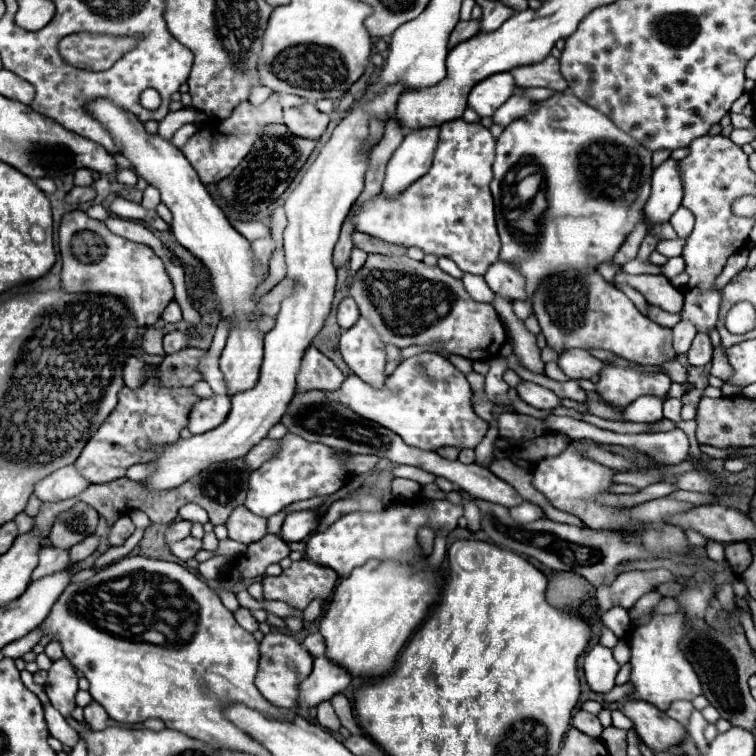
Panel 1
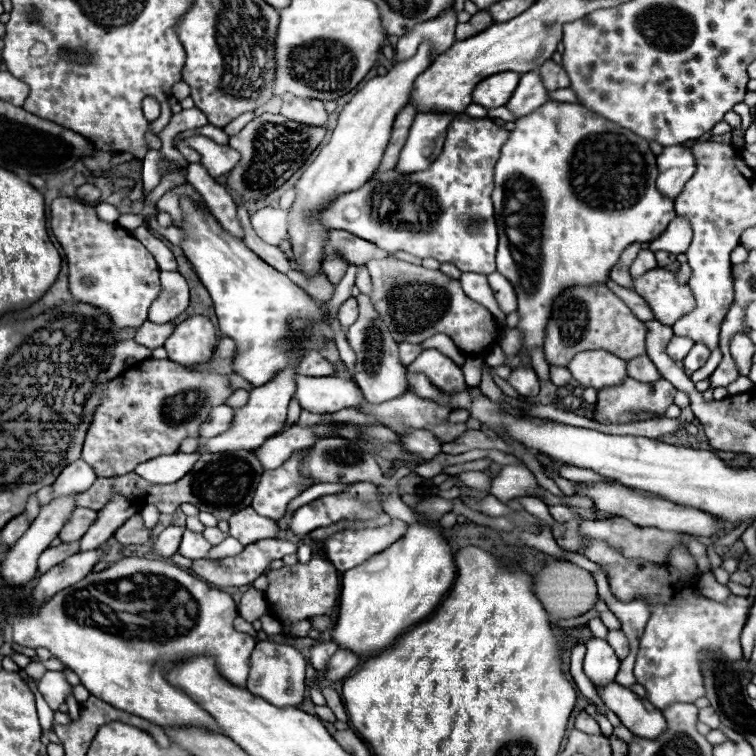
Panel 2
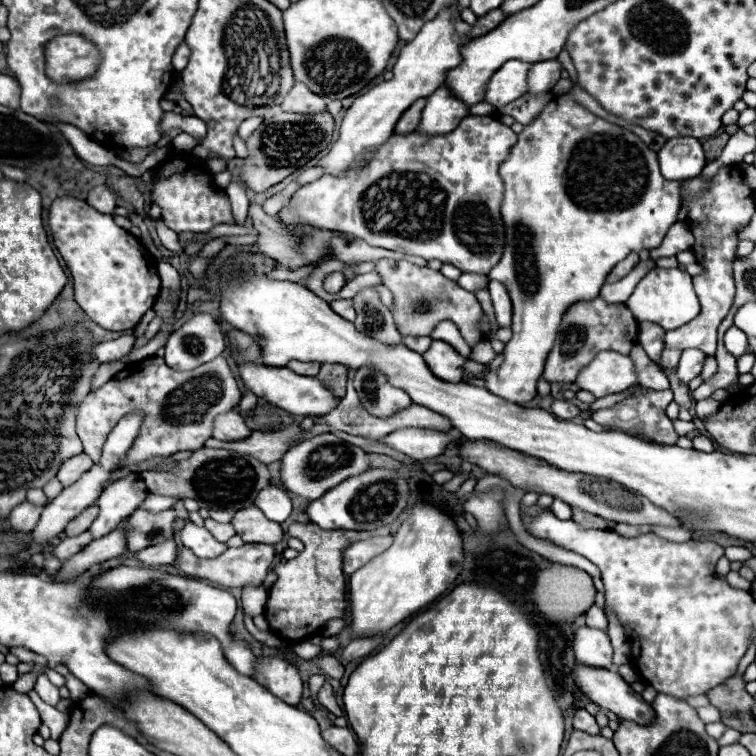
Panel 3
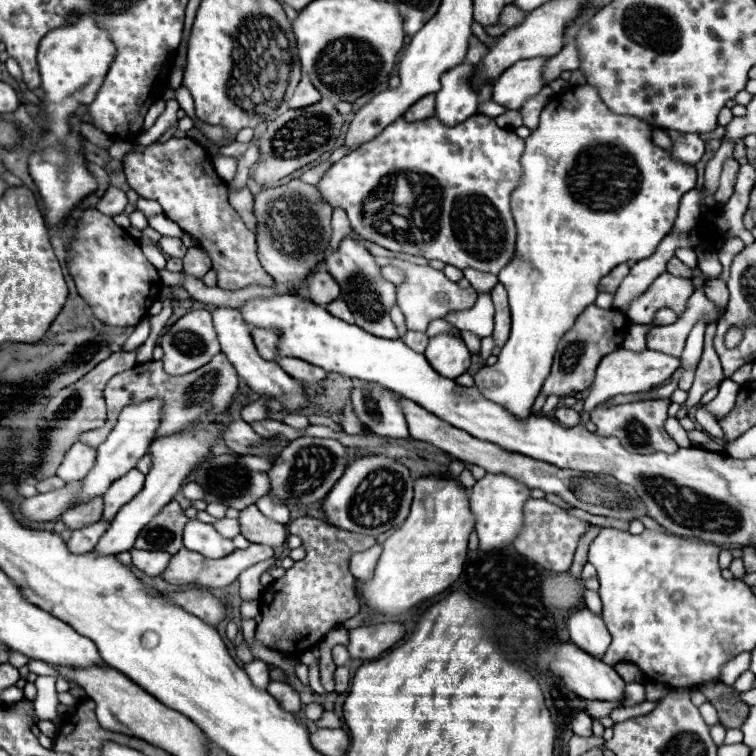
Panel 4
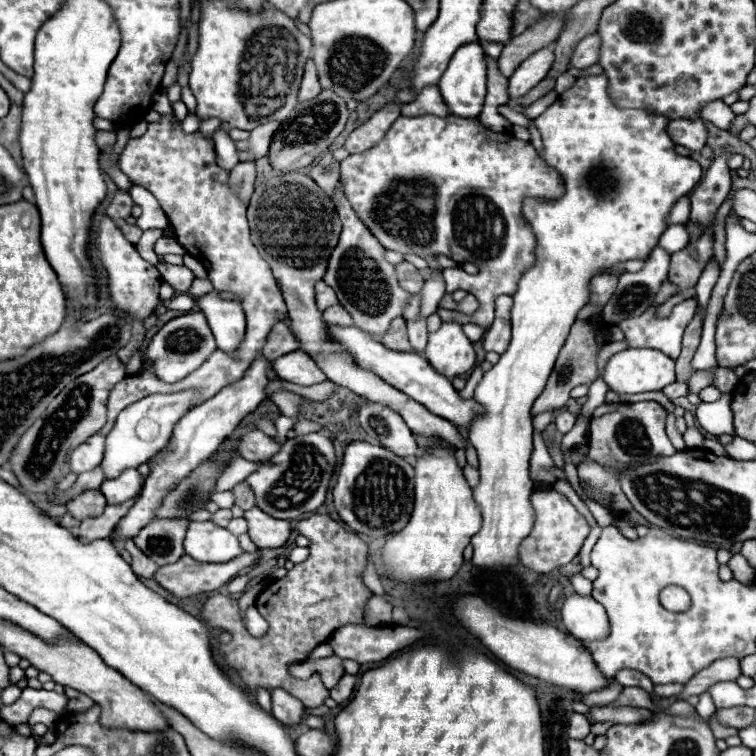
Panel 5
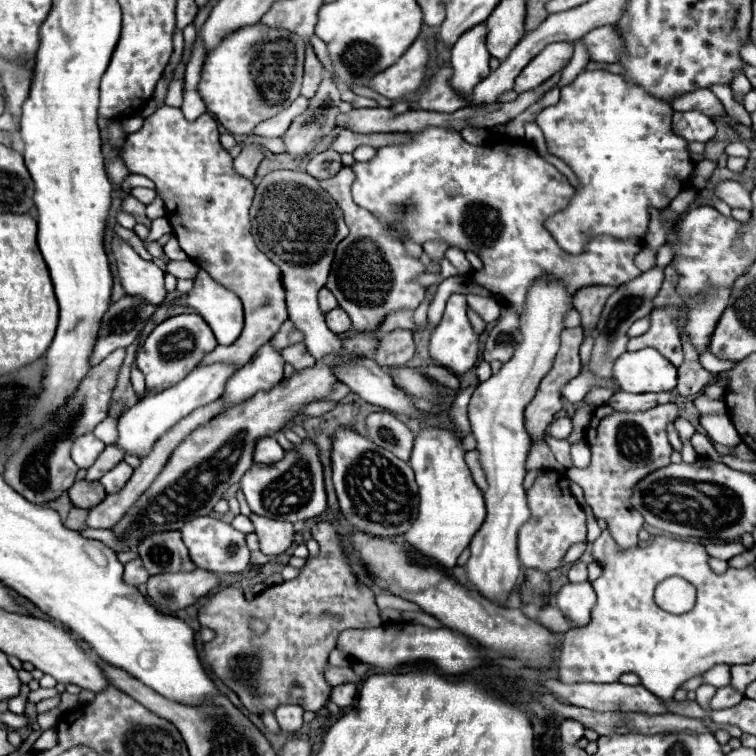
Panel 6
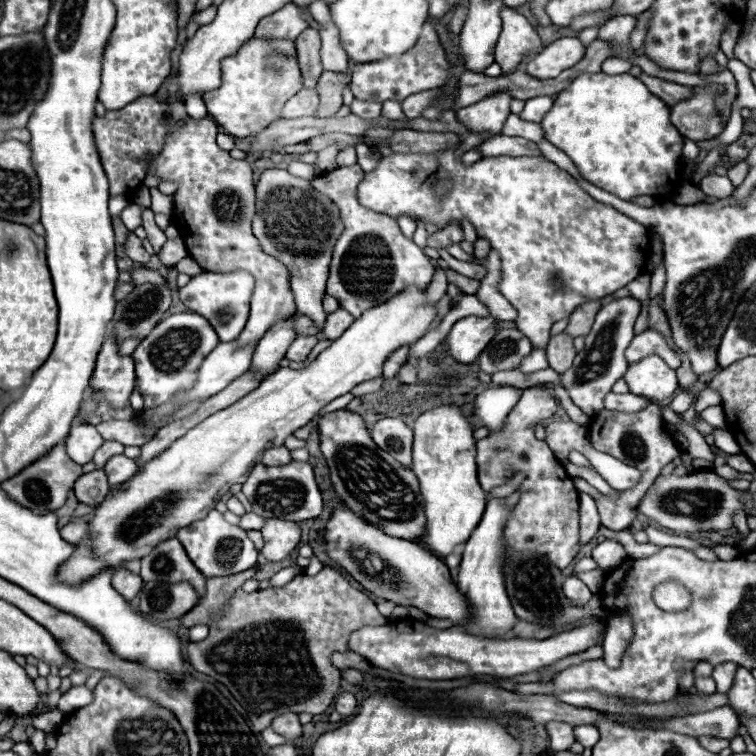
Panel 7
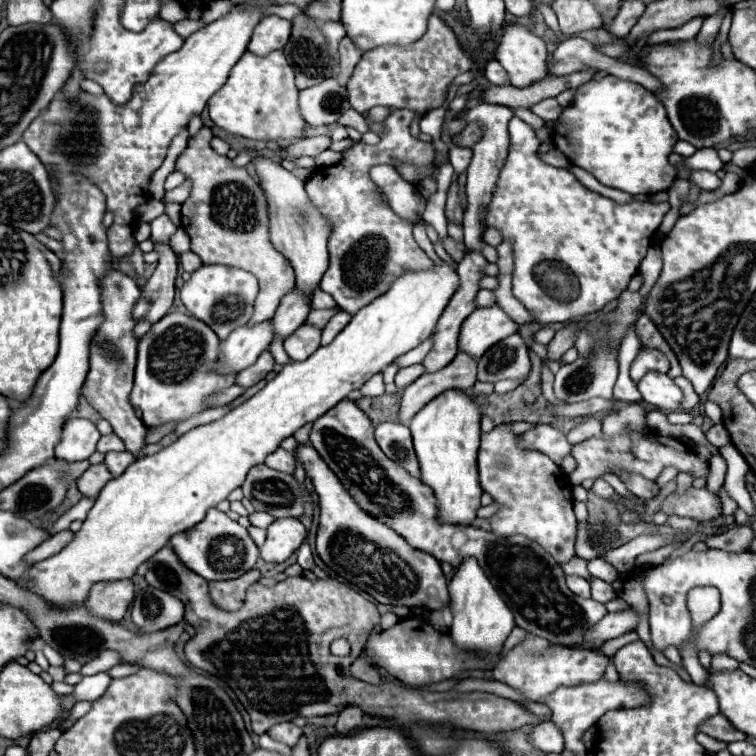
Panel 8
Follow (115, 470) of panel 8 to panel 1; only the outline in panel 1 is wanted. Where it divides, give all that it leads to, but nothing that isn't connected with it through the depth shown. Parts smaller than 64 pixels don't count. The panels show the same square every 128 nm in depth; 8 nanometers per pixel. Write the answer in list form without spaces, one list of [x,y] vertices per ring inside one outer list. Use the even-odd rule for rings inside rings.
[[[92,534],[86,540],[78,542],[76,546],[70,548],[70,562],[74,564],[74,562],[80,562],[80,560],[88,558],[96,550],[96,546],[98,546],[98,536],[96,534]]]

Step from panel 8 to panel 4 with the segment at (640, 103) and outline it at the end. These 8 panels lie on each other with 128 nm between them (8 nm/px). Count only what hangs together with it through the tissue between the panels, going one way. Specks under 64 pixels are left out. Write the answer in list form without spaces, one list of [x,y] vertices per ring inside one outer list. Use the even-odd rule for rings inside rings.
[[[584,84],[578,86],[574,90],[568,90],[560,96],[554,96],[554,100],[550,100],[546,104],[546,108],[542,110],[542,120],[540,126],[526,138],[526,148],[524,154],[520,158],[522,168],[524,168],[524,176],[520,186],[512,192],[512,216],[518,228],[518,240],[516,240],[516,254],[512,258],[512,262],[502,268],[502,272],[498,274],[498,280],[506,286],[508,290],[508,300],[510,300],[510,312],[512,312],[512,332],[508,342],[502,346],[502,352],[498,356],[498,362],[494,366],[484,366],[476,376],[474,376],[474,386],[480,390],[480,394],[500,406],[504,406],[510,414],[516,414],[518,418],[528,418],[530,408],[542,388],[544,378],[548,376],[548,370],[552,366],[552,358],[556,354],[556,346],[560,342],[560,338],[572,328],[572,322],[576,322],[576,314],[580,314],[580,310],[586,310],[586,306],[590,306],[596,300],[598,294],[598,282],[604,274],[608,274],[610,270],[614,270],[618,264],[624,264],[628,260],[644,260],[648,256],[654,254],[656,246],[660,244],[660,240],[670,232],[676,214],[678,214],[678,202],[680,198],[690,192],[696,186],[696,168],[694,166],[684,166],[682,162],[672,160],[670,152],[664,148],[658,148],[652,142],[652,132],[656,130],[656,126],[636,118],[636,116],[618,116],[614,112],[610,112],[606,108],[606,104],[600,100],[598,92],[594,86]],[[486,472],[484,478],[480,478],[472,490],[470,490],[470,506],[476,514],[476,532],[480,540],[480,550],[496,550],[510,546],[512,540],[520,534],[520,528],[524,526],[524,504],[530,498],[530,490],[516,482],[510,476],[504,474],[490,474]]]

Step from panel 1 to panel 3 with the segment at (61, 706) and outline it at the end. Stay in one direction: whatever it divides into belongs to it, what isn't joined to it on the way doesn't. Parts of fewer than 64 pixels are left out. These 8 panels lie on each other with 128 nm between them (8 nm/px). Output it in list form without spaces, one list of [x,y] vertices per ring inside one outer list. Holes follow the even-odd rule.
[[[38,674],[36,682],[34,682],[34,690],[38,692],[38,696],[50,704],[50,706],[56,706],[60,702],[60,694],[58,694],[58,688],[44,676],[44,674]]]

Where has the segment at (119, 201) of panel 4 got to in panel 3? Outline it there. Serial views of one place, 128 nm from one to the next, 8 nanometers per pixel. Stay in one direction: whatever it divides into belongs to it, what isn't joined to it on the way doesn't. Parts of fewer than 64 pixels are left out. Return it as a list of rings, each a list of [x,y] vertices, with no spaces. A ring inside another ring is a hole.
[[[96,186],[96,188],[92,188],[86,202],[92,204],[98,212],[104,212],[104,214],[112,214],[114,208],[118,206],[116,194],[108,186]]]

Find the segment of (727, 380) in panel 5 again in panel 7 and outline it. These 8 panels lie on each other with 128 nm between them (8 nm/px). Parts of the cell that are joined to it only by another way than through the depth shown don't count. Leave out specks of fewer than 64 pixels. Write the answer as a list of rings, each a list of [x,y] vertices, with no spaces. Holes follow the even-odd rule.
[[[656,296],[656,298],[650,302],[650,308],[648,308],[648,330],[660,330],[660,332],[664,334],[664,338],[670,340],[670,326],[668,326],[666,314],[664,314],[664,310],[662,310],[660,296]],[[682,354],[682,364],[680,364],[680,368],[676,368],[676,376],[678,376],[680,386],[686,388],[686,390],[692,388],[696,384],[696,380],[698,380],[698,376],[690,368],[690,360],[686,358],[686,354]]]

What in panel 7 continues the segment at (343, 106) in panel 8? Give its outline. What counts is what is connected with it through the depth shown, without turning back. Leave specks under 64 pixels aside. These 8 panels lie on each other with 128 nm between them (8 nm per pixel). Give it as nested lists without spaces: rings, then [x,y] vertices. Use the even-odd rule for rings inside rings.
[[[302,88],[282,110],[284,118],[304,118],[304,116],[316,116],[316,110],[320,108],[320,98],[316,94],[316,88]]]

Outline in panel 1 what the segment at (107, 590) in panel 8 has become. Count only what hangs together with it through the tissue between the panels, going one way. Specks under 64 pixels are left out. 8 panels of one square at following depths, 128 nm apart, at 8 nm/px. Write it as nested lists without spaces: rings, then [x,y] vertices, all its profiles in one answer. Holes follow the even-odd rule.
[[[188,520],[170,524],[168,530],[164,532],[164,540],[166,540],[166,544],[172,544],[172,542],[176,542],[176,540],[184,540],[186,536],[190,536],[190,528],[192,528],[192,522],[188,522]]]

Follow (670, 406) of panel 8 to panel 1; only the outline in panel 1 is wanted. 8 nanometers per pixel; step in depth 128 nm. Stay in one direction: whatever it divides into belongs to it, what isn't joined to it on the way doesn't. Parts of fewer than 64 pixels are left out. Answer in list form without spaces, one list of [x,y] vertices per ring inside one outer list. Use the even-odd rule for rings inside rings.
[[[678,322],[672,328],[672,344],[676,354],[686,354],[690,350],[694,336],[696,336],[696,328],[690,322]],[[576,348],[576,350],[568,350],[568,352],[560,354],[558,366],[566,376],[570,376],[574,380],[580,380],[580,378],[590,380],[592,376],[600,374],[600,370],[604,368],[604,362],[594,358],[592,354],[588,354],[588,350]]]

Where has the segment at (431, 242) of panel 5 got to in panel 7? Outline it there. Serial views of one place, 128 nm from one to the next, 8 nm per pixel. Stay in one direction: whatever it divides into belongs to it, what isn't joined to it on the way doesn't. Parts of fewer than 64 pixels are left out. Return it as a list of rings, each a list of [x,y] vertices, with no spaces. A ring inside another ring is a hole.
[[[458,146],[446,150],[446,152],[438,154],[438,156],[428,156],[428,154],[392,154],[392,156],[388,156],[388,158],[382,158],[380,164],[378,164],[378,168],[376,168],[374,172],[366,174],[364,180],[362,180],[360,186],[358,186],[360,204],[366,206],[366,208],[370,208],[370,210],[374,210],[374,212],[382,212],[382,214],[388,214],[388,216],[394,216],[394,218],[398,218],[400,214],[408,214],[408,216],[416,218],[418,222],[430,222],[430,224],[436,224],[436,226],[440,226],[440,228],[444,228],[452,218],[458,220],[458,222],[462,222],[464,218],[468,218],[468,220],[474,224],[478,236],[490,240],[492,248],[502,254],[502,286],[500,286],[500,290],[502,290],[502,294],[506,296],[506,300],[518,310],[516,326],[518,326],[518,330],[532,342],[534,348],[544,350],[544,348],[548,346],[548,340],[550,340],[550,326],[552,326],[554,322],[564,320],[566,316],[570,316],[578,306],[582,306],[582,304],[588,302],[588,300],[600,300],[600,298],[604,298],[604,296],[612,296],[616,290],[624,288],[628,282],[632,282],[634,278],[640,276],[640,272],[642,272],[642,268],[644,268],[644,262],[646,262],[646,258],[648,258],[648,246],[650,246],[650,230],[648,230],[646,226],[642,226],[640,222],[632,220],[632,218],[626,216],[626,214],[616,212],[616,208],[594,200],[588,192],[584,192],[584,190],[578,186],[578,182],[576,182],[568,172],[560,170],[554,162],[548,162],[546,158],[538,158],[538,156],[516,156],[516,158],[512,158],[512,156],[494,156],[494,158],[482,158],[482,160],[478,160],[478,162],[472,164],[472,166],[464,166],[464,164],[460,162],[460,158],[454,156],[454,150],[456,150],[456,148],[458,148]],[[444,178],[452,178],[452,180],[454,180],[454,188],[452,188],[450,194],[446,194],[446,196],[442,196],[440,200],[436,200],[436,196],[434,196],[434,186],[436,186],[440,180],[444,180]]]

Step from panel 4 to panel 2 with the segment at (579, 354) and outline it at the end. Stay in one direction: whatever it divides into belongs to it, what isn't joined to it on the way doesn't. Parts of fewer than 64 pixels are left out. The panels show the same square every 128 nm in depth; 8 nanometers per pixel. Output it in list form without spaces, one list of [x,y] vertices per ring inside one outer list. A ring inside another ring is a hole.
[[[606,286],[590,288],[570,288],[558,296],[554,310],[546,328],[544,340],[544,358],[550,366],[568,366],[568,362],[584,350],[608,350],[618,358],[632,360],[646,354],[644,348],[646,326],[640,322],[630,308]]]

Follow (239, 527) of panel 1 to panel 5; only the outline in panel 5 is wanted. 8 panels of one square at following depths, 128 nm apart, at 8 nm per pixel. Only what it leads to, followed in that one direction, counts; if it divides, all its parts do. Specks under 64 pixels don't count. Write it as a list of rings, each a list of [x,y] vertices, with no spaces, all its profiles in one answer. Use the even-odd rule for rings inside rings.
[[[256,506],[252,510],[246,510],[244,518],[248,520],[248,534],[258,548],[264,548],[264,550],[280,548],[290,538],[292,528],[288,520],[272,518]]]

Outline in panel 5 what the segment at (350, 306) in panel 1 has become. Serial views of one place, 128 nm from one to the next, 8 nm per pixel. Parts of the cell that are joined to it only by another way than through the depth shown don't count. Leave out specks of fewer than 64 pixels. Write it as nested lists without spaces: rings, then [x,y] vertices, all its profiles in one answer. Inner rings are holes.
[[[336,304],[336,306],[330,306],[328,310],[324,310],[324,320],[328,322],[328,324],[336,324],[336,326],[352,326],[354,322],[352,322],[352,318],[350,318],[350,314],[340,306],[340,304]]]

